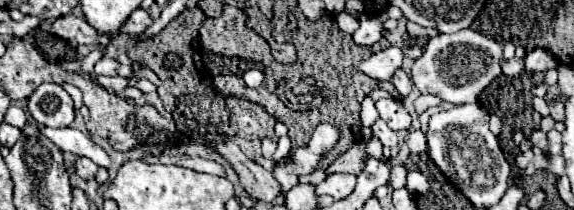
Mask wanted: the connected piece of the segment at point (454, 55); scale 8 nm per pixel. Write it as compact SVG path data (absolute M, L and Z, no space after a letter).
M461 29L453 35L435 35L429 39L427 47L423 49L423 55L413 65L413 81L403 69L397 69L391 83L395 85L401 97L407 97L415 83L415 87L421 93L437 95L441 101L473 103L477 101L481 91L495 77L501 75L501 57L503 57L503 45L473 29Z

